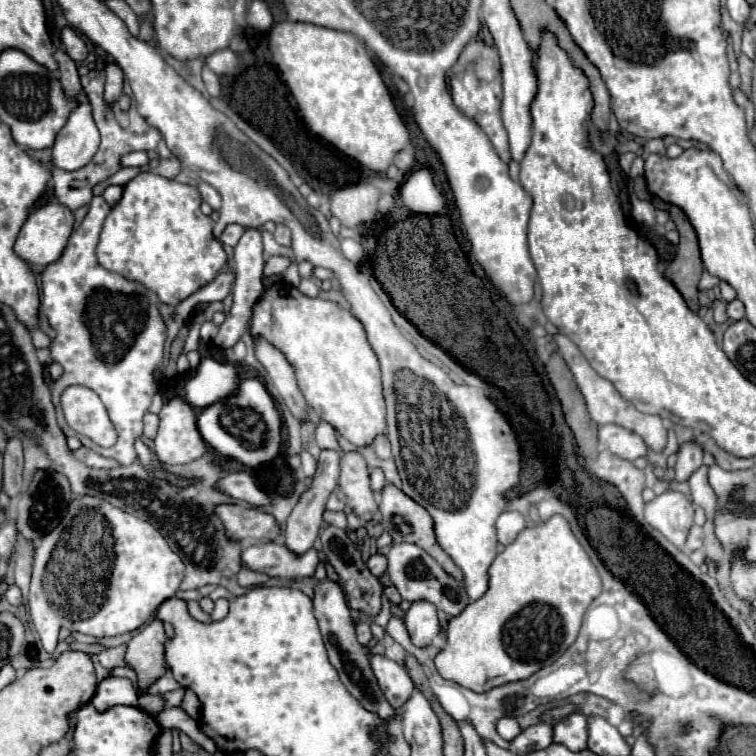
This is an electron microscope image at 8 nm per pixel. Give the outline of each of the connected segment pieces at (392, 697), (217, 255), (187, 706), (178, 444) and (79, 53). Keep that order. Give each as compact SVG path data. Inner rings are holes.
M378 654L370 656L370 664L372 664L374 676L376 676L386 700L394 708L404 706L404 700L408 700L408 696L412 696L412 692L414 692L414 682L408 676L406 668L402 664L396 664L394 660L390 660L386 656L378 656Z
M140 172L124 186L122 200L104 220L96 246L98 262L110 272L142 282L158 294L160 302L178 306L228 264L222 242L212 236L214 224L202 214L200 204L200 192L194 186Z
M186 690L180 707L190 718L200 720L200 700L198 700L198 696L192 690Z
M176 396L160 410L160 428L154 438L154 452L164 469L190 464L208 452L196 426L196 410Z
M72 28L62 30L62 44L64 44L68 56L76 62L82 62L88 56L88 48L86 48L84 40Z

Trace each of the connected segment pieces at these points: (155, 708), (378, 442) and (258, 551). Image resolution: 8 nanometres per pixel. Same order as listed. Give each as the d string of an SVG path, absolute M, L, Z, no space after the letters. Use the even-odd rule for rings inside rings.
M144 694L138 698L138 706L150 714L160 714L166 706L166 700L160 694Z
M378 436L378 438L374 440L372 448L374 448L374 452L376 452L380 458L384 458L384 460L392 458L392 450L390 450L390 444L388 444L388 438L386 438L386 436Z
M254 542L242 552L242 564L250 570L264 572L278 578L310 578L316 572L316 550L308 550L304 556L292 556L284 544Z

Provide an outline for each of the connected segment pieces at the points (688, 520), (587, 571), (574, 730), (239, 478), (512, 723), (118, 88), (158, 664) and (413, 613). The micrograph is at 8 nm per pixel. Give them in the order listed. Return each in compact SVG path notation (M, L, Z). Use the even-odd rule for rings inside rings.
M666 490L654 500L646 502L644 518L672 544L682 548L694 524L694 502L690 502L682 492Z
M552 516L540 526L522 530L518 538L494 558L488 576L490 586L486 594L470 602L460 616L448 620L446 646L434 658L442 678L474 692L488 692L510 682L528 680L540 668L554 664L568 646L574 644L590 602L602 592L602 582L594 564L562 516Z
M574 712L572 716L568 716L568 720L560 720L560 724L552 726L552 738L556 744L564 744L572 752L584 750L588 740L586 716Z
M248 472L226 474L220 482L220 488L222 488L222 492L230 494L232 498L244 500L252 506L268 506L272 502L272 498L256 486L256 482L252 480L252 476Z
M502 718L500 722L498 722L498 734L504 738L504 740L514 740L518 734L522 732L522 728L520 728L520 724L514 720L514 718Z
M106 62L106 90L104 90L104 100L106 104L114 104L120 94L122 94L122 86L124 86L124 72L116 62Z
M158 618L132 634L126 662L136 670L140 690L148 690L164 674L164 642L166 634Z
M416 600L416 604L412 604L410 610L406 612L404 622L416 646L428 646L432 638L440 632L436 608L432 608L428 600Z

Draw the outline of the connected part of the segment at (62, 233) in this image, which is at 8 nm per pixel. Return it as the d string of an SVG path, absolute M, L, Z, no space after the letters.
M48 202L32 210L32 214L24 222L16 238L14 252L30 266L48 266L60 258L60 252L64 252L64 244L68 244L68 236L72 234L72 228L74 228L74 214L68 212L68 208L64 208L64 204L60 202Z

